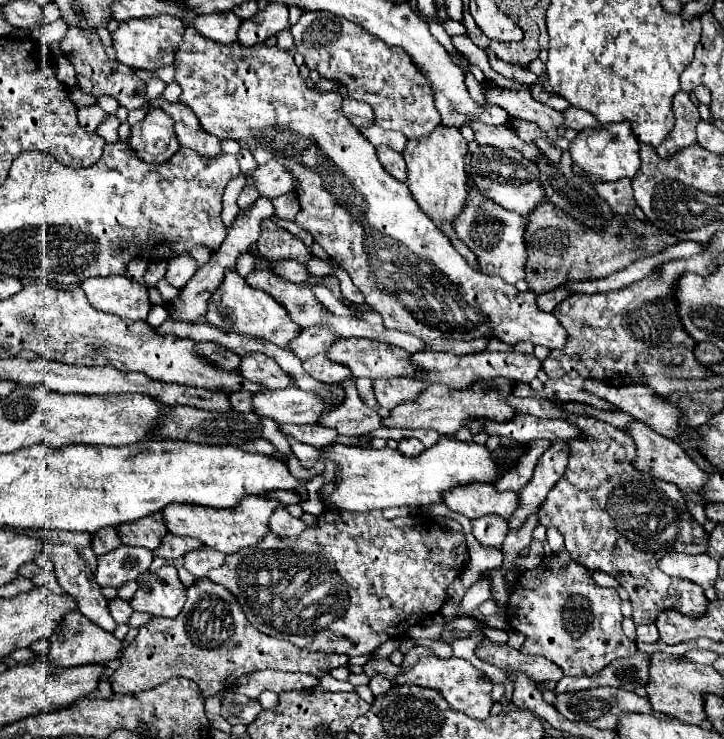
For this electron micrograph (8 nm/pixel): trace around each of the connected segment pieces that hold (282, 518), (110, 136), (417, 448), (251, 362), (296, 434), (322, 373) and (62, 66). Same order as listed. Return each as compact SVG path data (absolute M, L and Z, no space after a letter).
M284 507L280 511L274 511L272 519L270 519L270 527L276 535L282 537L296 537L306 529L306 523L302 519L292 517Z
M108 115L106 121L100 123L100 127L96 129L96 133L98 133L100 137L104 137L106 141L116 143L116 141L118 141L118 125L120 125L120 121L118 121L114 115Z
M400 439L398 441L398 449L404 455L420 455L420 451L424 451L426 447L418 439Z
M252 353L242 357L240 373L244 375L244 379L266 385L268 389L286 389L296 385L294 377L290 377L274 359L266 357L264 353Z
M312 423L312 425L280 425L280 431L286 435L292 435L294 439L306 443L306 445L312 445L312 447L326 447L330 445L338 431L332 429L332 427L324 427L320 423Z
M314 355L312 359L304 361L304 371L308 375L312 375L314 379L318 379L320 383L340 383L344 379L350 377L348 367L344 367L342 363L330 361L326 355Z
M60 55L58 57L58 65L56 65L56 75L58 75L58 79L62 79L62 83L66 85L66 87L74 87L76 85L76 75L74 75L76 71L74 71L74 65L70 63L70 59L68 57L64 57L64 55Z

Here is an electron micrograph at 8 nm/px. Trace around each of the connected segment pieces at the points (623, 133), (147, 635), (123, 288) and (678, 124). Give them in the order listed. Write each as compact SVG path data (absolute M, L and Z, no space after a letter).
M620 121L620 123L612 123L610 125L610 133L612 133L612 141L600 151L592 151L586 143L586 137L584 133L578 133L578 137L572 141L570 145L570 155L572 155L572 169L576 175L588 175L588 179L592 183L596 181L616 181L616 179L622 179L622 177L628 177L632 179L638 169L640 169L640 141L636 139L634 131L632 131L632 123L630 121Z
M196 579L188 587L188 599L178 617L152 617L140 627L134 643L124 649L122 665L112 673L110 685L114 693L124 695L152 689L170 677L188 677L198 683L204 697L210 697L218 691L232 689L242 675L260 669L300 671L322 679L330 669L340 665L348 665L346 655L304 651L288 641L260 633L248 623L240 603L230 599L230 591L224 585Z
M94 277L80 283L80 287L94 309L132 321L144 321L152 307L146 287L126 277Z
M678 91L672 109L674 109L674 127L668 133L668 137L656 147L658 155L662 157L674 155L676 149L696 143L696 123L700 121L700 115L698 107L690 101L690 95L686 91Z

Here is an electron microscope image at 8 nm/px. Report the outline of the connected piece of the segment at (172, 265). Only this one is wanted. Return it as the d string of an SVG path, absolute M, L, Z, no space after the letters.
M180 255L168 261L168 269L166 269L166 281L172 287L184 287L188 283L188 279L196 273L196 261L190 255Z

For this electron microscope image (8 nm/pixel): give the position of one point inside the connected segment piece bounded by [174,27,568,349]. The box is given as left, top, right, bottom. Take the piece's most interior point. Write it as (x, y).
(407, 270)

